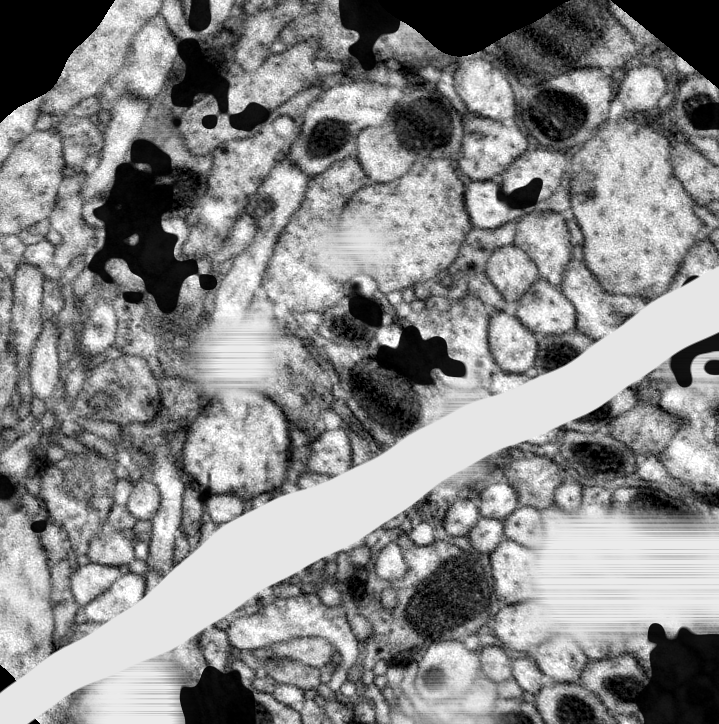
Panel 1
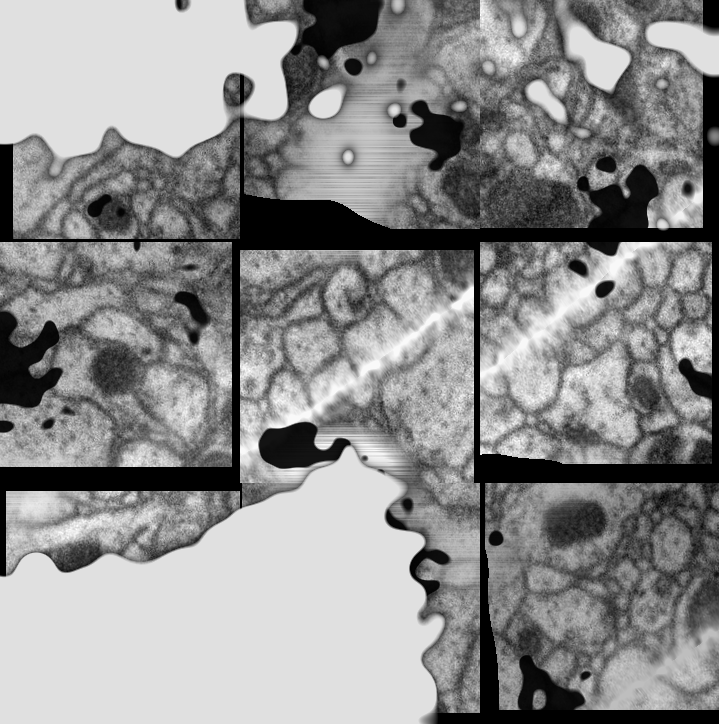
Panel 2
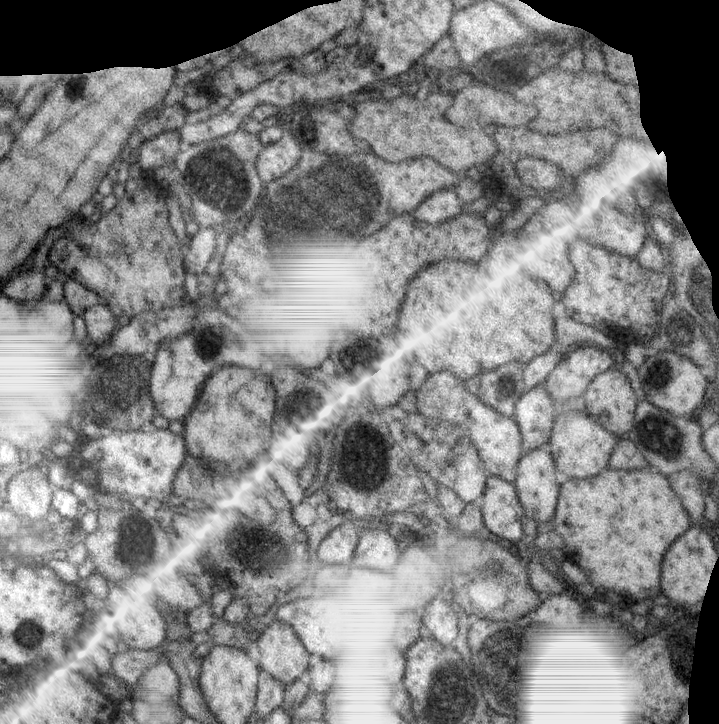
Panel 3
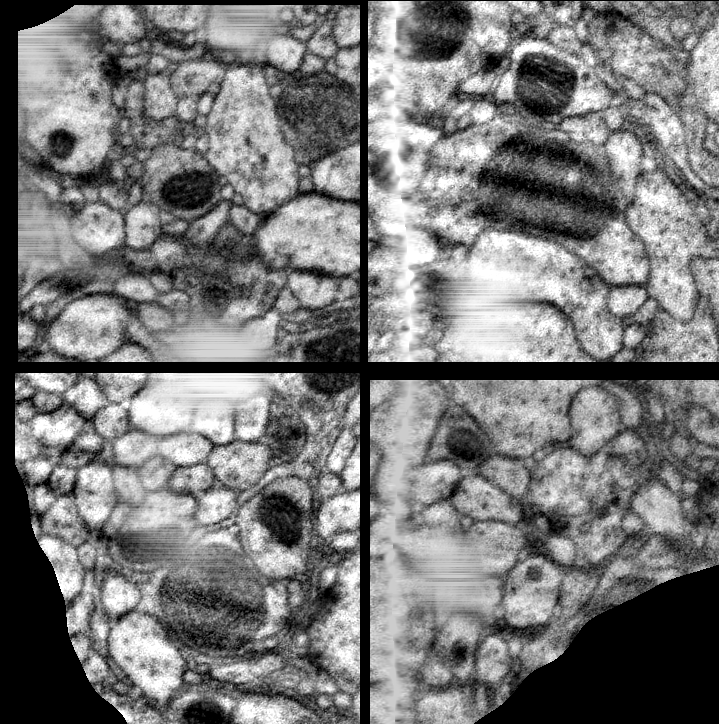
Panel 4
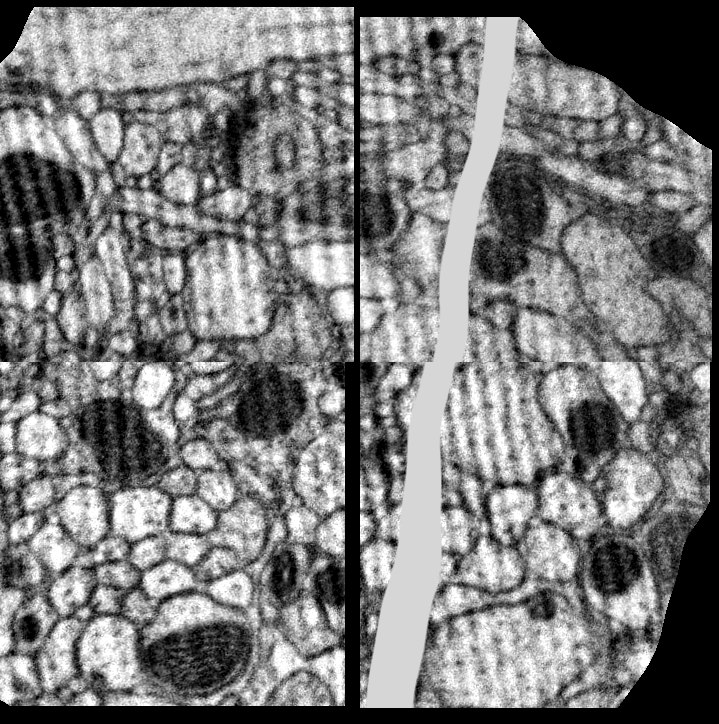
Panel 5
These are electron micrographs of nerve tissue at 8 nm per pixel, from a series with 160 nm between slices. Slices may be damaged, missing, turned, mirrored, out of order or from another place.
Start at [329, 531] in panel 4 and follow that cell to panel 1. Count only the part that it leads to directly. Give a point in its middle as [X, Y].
[513, 346]

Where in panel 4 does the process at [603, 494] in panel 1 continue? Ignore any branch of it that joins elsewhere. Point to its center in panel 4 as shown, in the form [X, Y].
[215, 506]

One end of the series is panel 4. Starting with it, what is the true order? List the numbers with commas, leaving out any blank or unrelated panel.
4, 3, 2, 5, 1

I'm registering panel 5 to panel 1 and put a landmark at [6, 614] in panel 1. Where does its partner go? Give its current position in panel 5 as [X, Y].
[62, 45]

